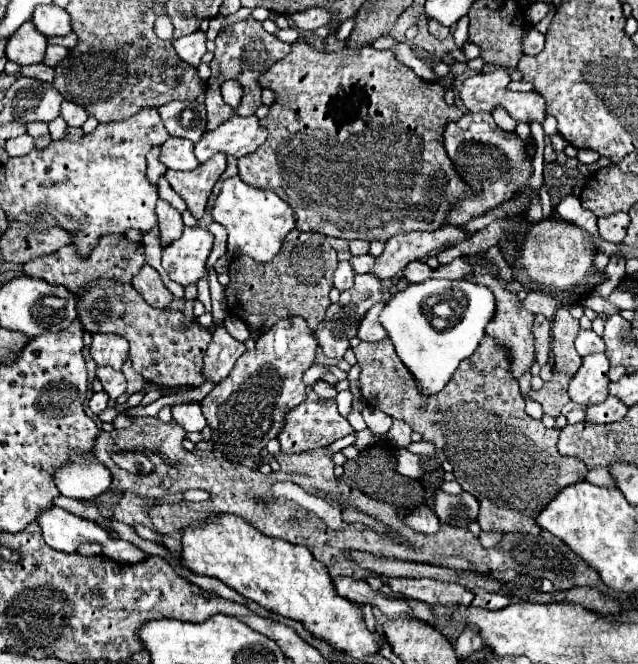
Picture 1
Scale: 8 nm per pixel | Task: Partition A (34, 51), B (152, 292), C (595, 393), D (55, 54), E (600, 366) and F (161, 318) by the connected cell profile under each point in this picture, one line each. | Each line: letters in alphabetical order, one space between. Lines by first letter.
A
B
C E
D
F

